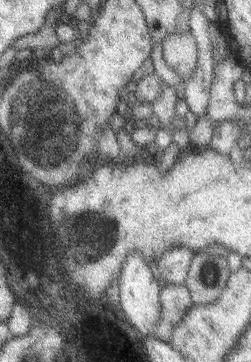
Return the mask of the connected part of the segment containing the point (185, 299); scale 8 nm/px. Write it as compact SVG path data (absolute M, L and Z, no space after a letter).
M169 285L160 288L160 320L152 330L150 336L156 339L165 341L171 332L172 326L181 320L181 317L192 307L192 300L187 290L183 285Z

